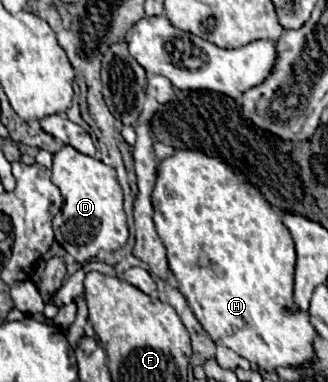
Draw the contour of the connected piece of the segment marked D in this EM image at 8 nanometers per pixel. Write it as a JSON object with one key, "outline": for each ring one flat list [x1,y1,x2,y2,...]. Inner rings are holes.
{"outline":[[64,145,54,153,52,183,62,191,64,209,54,217,56,241,78,261,86,263,100,249,116,251,128,241,128,225,122,209,122,189,116,171,102,161]]}

